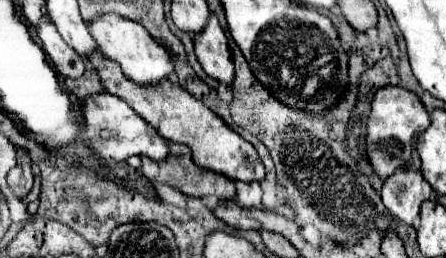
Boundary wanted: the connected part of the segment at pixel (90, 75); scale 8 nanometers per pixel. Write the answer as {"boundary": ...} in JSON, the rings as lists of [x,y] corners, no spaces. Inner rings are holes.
{"boundary":[[[89,68],[81,78],[77,78],[77,80],[65,80],[65,86],[67,86],[67,90],[69,92],[73,92],[77,98],[87,98],[87,94],[91,96],[91,94],[101,94],[101,92],[105,92],[105,88],[103,88],[103,84],[101,84],[101,78],[99,78],[99,74],[97,74],[97,70],[95,68]]]}

